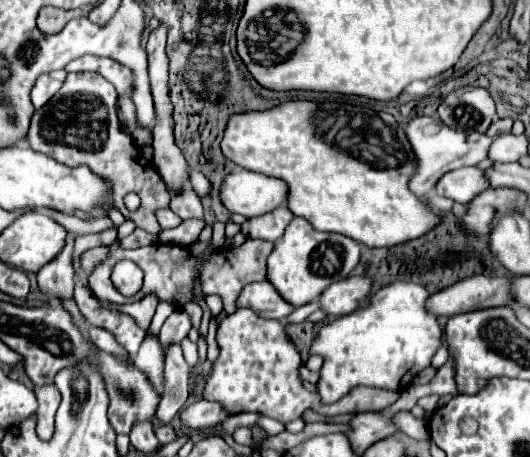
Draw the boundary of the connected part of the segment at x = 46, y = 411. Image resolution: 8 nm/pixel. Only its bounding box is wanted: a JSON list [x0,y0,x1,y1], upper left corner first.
[35,384,61,440]

